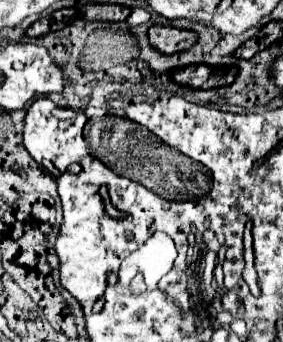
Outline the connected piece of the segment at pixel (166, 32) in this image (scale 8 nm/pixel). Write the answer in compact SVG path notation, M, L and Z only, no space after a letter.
M152 25L148 29L148 35L150 35L150 45L164 55L186 51L196 43L196 35L192 31L182 31L164 25Z

